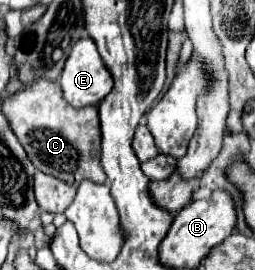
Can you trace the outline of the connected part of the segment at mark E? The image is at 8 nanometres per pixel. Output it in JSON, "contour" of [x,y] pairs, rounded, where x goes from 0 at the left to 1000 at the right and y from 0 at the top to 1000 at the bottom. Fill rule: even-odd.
{"contour":[[[325,137],[278,181],[239,278],[255,374],[294,404],[380,389],[435,337],[435,322],[435,270],[404,241],[373,152],[357,137]]]}

